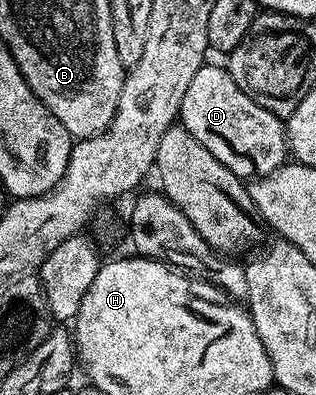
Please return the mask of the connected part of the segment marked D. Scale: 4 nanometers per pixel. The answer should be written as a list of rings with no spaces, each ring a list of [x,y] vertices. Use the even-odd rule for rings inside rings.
[[[204,64],[197,76],[193,76],[181,100],[178,121],[201,145],[209,148],[229,172],[244,180],[269,176],[289,158],[284,119],[249,100],[247,93],[237,88],[230,70],[219,66]]]

